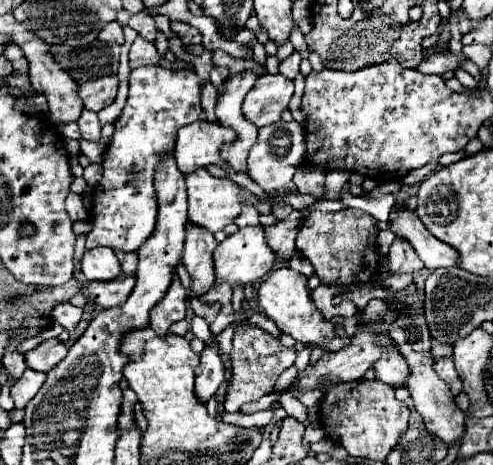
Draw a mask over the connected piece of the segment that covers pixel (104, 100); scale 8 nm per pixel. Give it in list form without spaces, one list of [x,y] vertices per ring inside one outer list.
[[[102,76],[98,80],[90,80],[78,88],[80,98],[84,100],[84,108],[88,110],[102,110],[104,106],[112,104],[118,92],[118,76]]]

